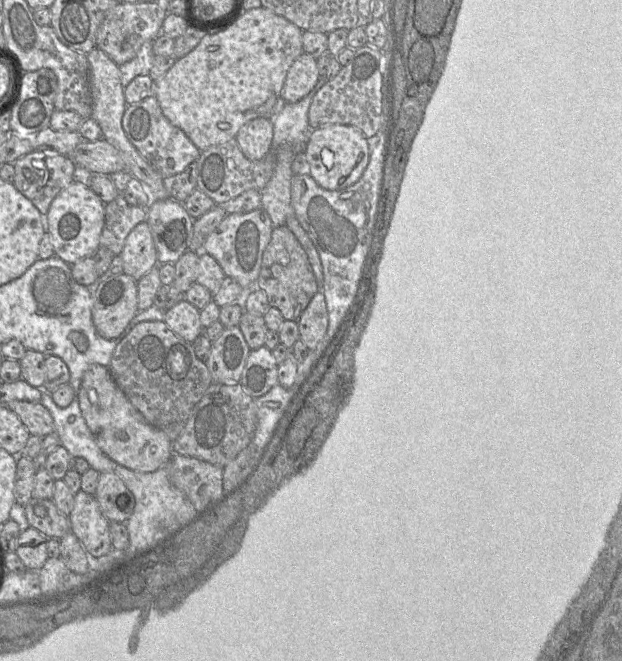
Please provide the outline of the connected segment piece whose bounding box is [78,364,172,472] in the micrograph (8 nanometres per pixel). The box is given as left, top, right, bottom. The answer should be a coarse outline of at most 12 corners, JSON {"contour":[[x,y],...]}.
{"contour":[[108,367],[83,374],[78,402],[99,448],[153,472],[172,456]]}

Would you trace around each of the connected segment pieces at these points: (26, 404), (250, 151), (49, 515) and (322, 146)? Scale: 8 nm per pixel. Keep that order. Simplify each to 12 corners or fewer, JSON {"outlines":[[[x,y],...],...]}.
{"outlines":[[[13,400],[5,405],[30,435],[55,431],[50,412],[40,402]],[[255,118],[235,139],[247,159],[271,150],[273,123]],[[31,498],[24,509],[29,526],[60,540],[68,516],[52,499]],[[357,128],[310,130],[305,165],[326,190],[355,184],[368,165]]]}

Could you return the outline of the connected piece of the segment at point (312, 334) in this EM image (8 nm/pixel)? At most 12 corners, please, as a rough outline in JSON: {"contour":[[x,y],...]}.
{"contour":[[322,291],[298,320],[299,339],[314,349],[328,328]]}

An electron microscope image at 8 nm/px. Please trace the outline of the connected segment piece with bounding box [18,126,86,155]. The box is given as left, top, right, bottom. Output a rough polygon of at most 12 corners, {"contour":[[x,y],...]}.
{"contour":[[49,126],[28,137],[33,151],[68,155],[83,141],[77,131]]}

